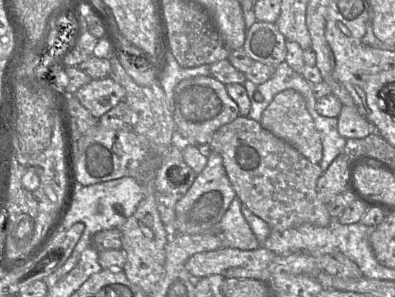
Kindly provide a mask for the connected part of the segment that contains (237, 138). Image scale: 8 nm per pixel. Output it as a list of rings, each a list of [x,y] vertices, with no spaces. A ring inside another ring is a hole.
[[[239,115],[213,133],[208,148],[221,155],[226,174],[242,204],[263,219],[271,230],[284,231],[302,224],[326,227],[334,220],[327,205],[316,193],[316,183],[323,172],[320,165],[312,163],[290,144],[263,128],[258,121]]]

